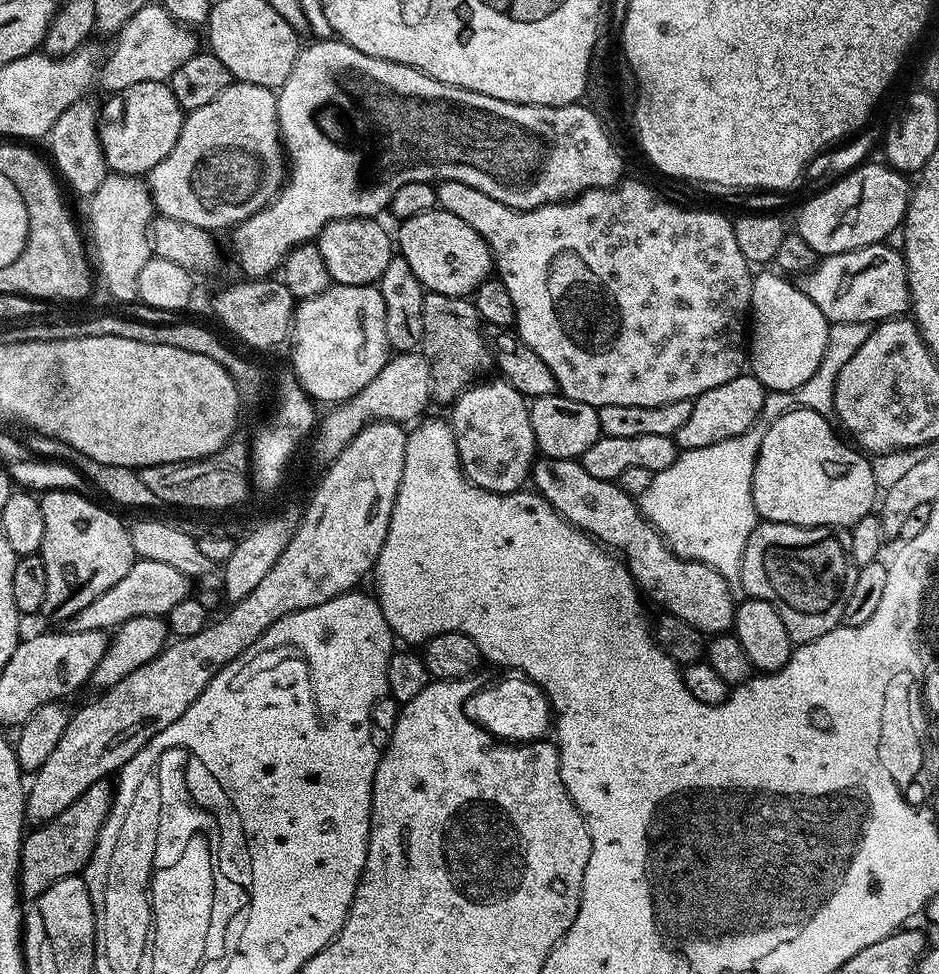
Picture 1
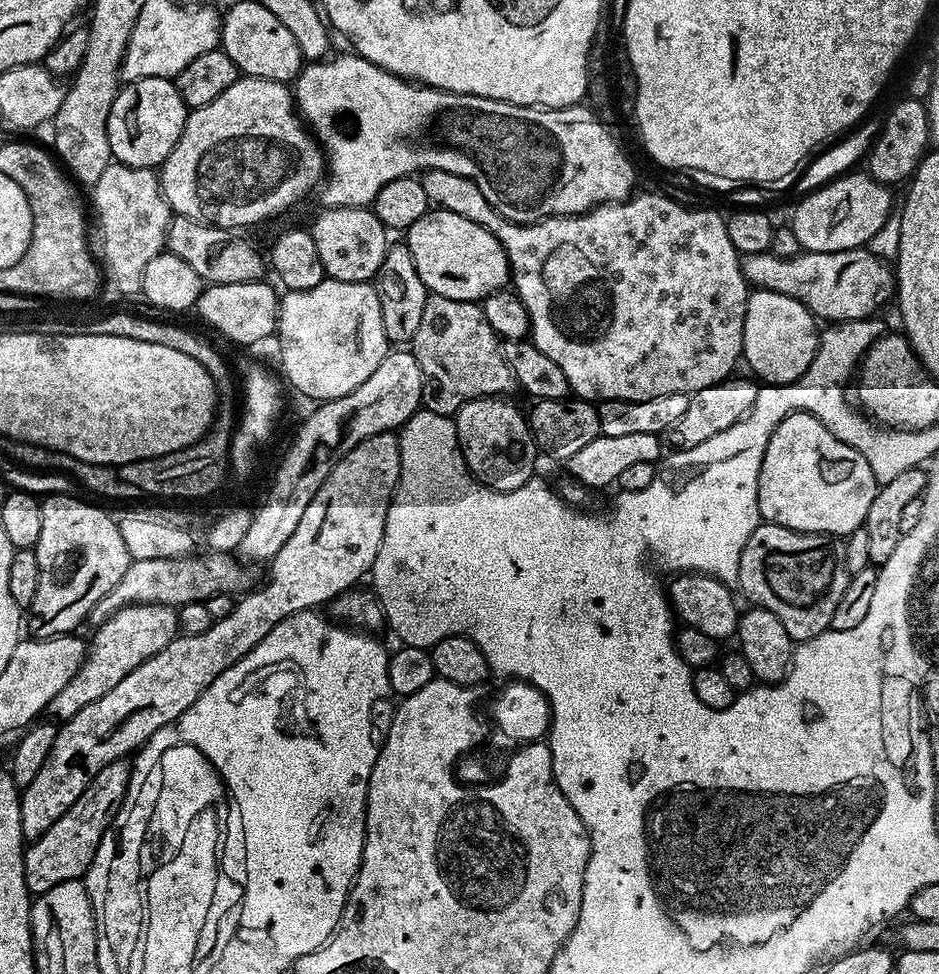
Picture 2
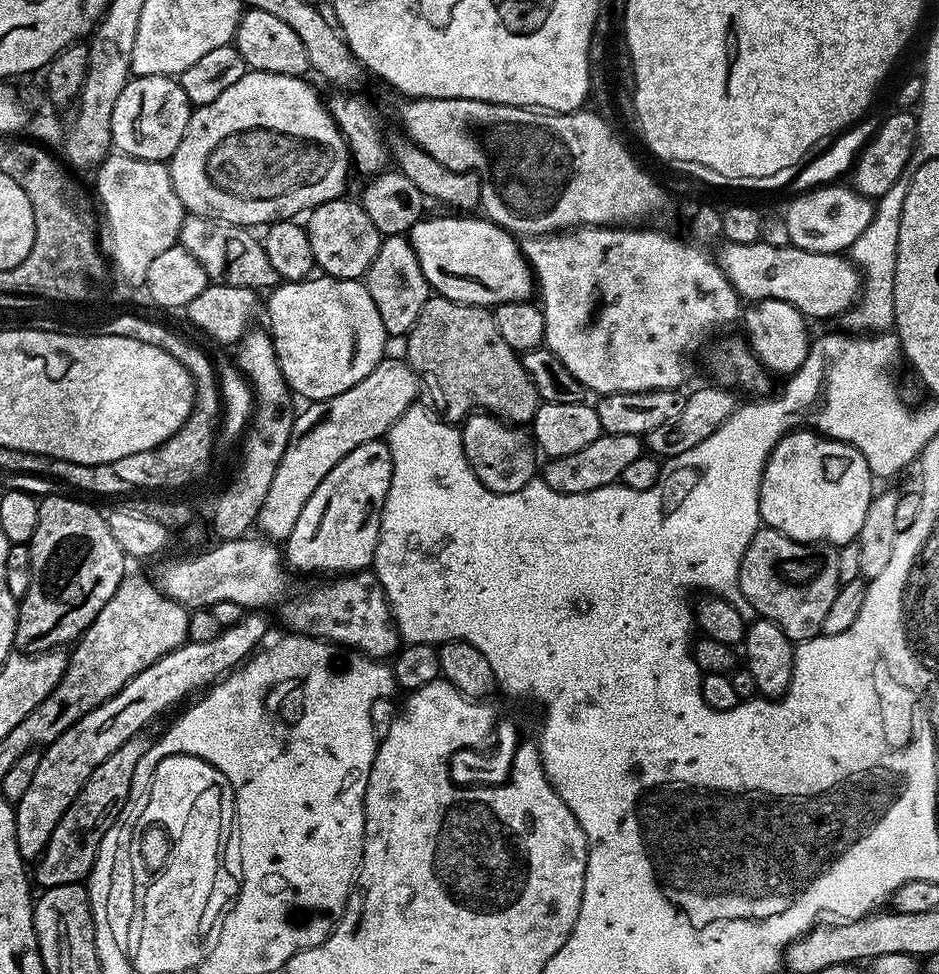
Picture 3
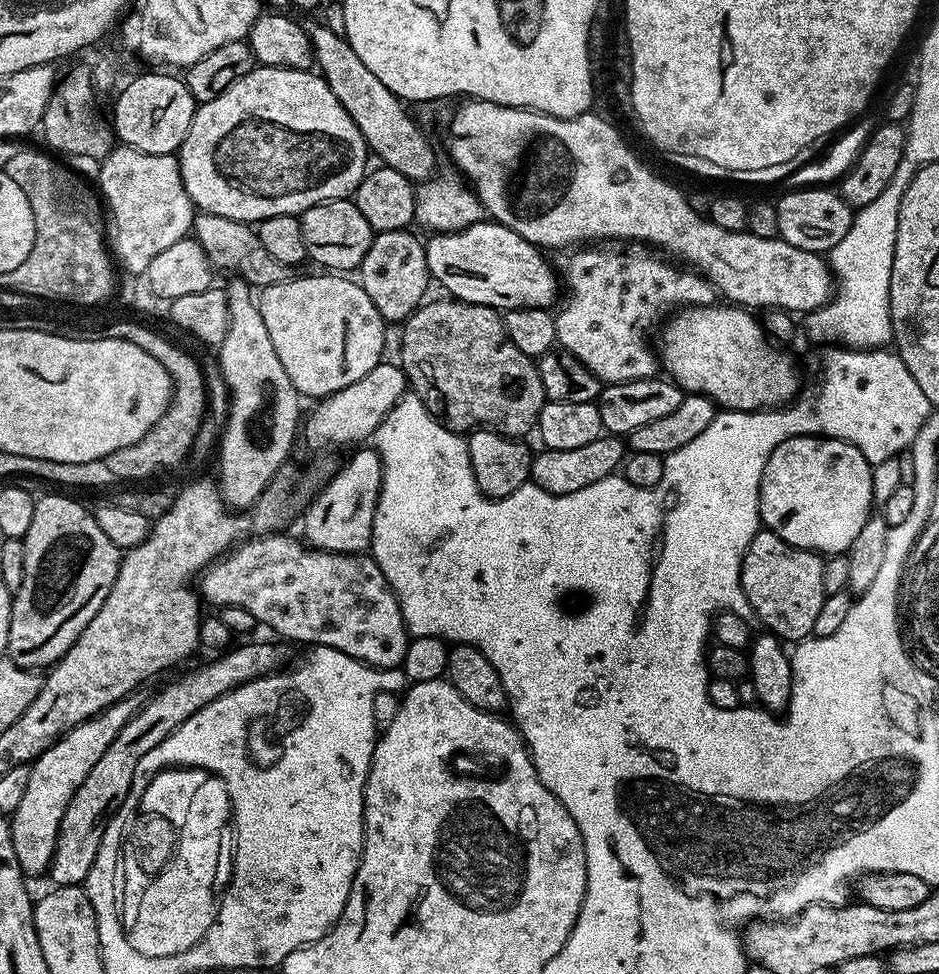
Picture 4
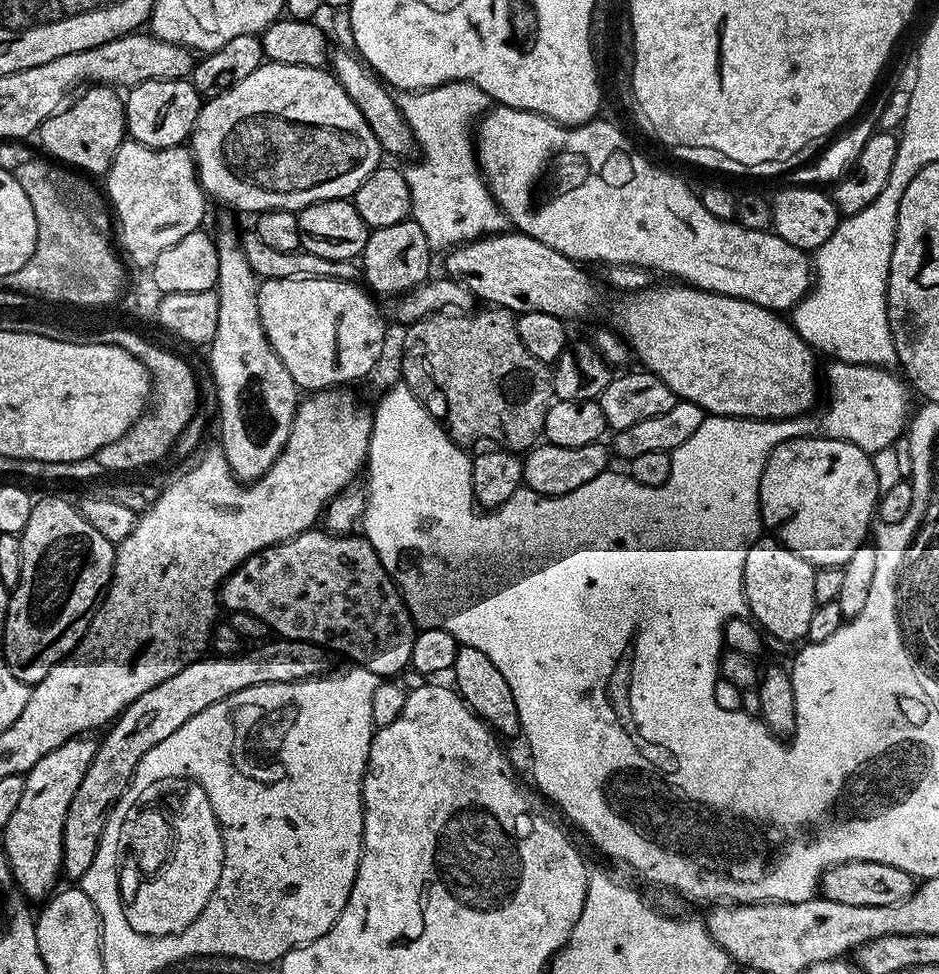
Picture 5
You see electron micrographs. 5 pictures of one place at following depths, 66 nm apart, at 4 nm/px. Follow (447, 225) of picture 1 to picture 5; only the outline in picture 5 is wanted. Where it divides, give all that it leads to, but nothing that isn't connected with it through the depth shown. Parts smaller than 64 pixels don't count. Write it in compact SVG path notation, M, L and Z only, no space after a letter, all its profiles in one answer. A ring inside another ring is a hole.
M515 230L481 237L447 253L444 268L451 279L472 292L477 301L499 306L513 314L541 312L561 318L584 316L596 304L596 284L577 261Z

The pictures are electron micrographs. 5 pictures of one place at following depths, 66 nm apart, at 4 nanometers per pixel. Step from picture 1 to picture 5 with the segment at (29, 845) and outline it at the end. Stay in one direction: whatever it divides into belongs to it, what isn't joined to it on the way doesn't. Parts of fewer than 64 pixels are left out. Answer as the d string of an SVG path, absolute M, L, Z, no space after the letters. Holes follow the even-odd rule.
M268 638L249 648L252 648L249 652L248 649L242 650L237 656L205 654L190 662L190 666L178 670L174 678L166 678L166 682L158 682L154 690L146 690L142 698L134 698L134 702L130 702L130 706L126 706L126 710L112 721L103 733L105 736L99 737L94 762L90 762L90 770L86 770L82 777L78 791L70 801L70 810L66 810L60 863L65 881L79 882L86 870L90 870L90 862L94 862L94 854L98 854L102 830L125 799L134 770L138 762L142 762L142 754L146 754L146 750L158 746L162 738L170 738L174 730L186 726L186 722L190 722L194 714L202 714L206 706L214 706L214 702L222 702L222 698L230 698L230 694L238 690L278 682L312 680L323 677L330 668L329 649L314 642Z

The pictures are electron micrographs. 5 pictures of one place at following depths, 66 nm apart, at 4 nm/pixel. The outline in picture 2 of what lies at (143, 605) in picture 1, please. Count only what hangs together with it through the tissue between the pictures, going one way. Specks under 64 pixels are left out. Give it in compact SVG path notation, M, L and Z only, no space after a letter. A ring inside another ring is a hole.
M207 555L181 560L172 558L150 558L149 561L133 560L129 564L126 574L122 574L122 582L118 582L118 586L114 586L114 590L110 590L110 594L102 594L102 598L98 598L94 610L90 610L87 623L99 626L120 608L128 608L132 604L164 604L167 608L179 610L183 604L199 604L223 592L243 593L253 583L251 574L242 568L244 566L235 555Z

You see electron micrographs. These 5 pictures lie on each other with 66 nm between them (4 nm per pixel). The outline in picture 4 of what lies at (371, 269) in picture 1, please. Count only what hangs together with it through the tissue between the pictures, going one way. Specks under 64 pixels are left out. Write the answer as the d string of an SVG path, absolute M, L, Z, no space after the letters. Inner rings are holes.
M351 199L327 200L321 204L310 206L300 215L302 238L306 238L308 260L321 264L321 269L331 270L336 274L348 274L359 269L362 258L366 258L366 250L370 250L373 238L372 227L366 218L362 218L362 210Z

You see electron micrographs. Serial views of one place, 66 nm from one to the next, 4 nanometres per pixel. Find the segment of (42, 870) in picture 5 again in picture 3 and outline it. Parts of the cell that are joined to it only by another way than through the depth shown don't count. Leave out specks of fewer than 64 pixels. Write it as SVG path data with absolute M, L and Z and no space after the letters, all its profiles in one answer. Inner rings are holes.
M256 610L249 611L234 627L221 630L208 642L188 640L181 644L170 654L158 658L158 662L146 666L142 674L130 678L118 694L78 718L78 722L71 724L53 744L40 752L34 779L26 794L22 794L22 798L14 804L16 841L25 861L35 861L44 853L50 834L54 834L54 826L58 826L58 818L70 810L70 802L78 798L78 790L82 790L86 778L90 778L90 774L94 774L94 770L102 766L102 762L106 762L106 758L110 758L122 742L145 731L159 712L174 707L179 700L187 701L191 692L199 693L217 683L225 674L245 663L265 643L268 620L264 616L267 615Z

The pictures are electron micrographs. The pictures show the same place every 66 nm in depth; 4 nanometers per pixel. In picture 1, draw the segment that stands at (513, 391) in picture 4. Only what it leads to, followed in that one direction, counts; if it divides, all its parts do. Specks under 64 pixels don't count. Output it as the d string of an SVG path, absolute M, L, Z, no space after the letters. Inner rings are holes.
M428 292L422 302L422 338L420 348L430 366L432 400L451 405L465 388L477 383L485 375L484 367L490 364L490 348L480 333L482 321L476 305L462 296L443 296Z

